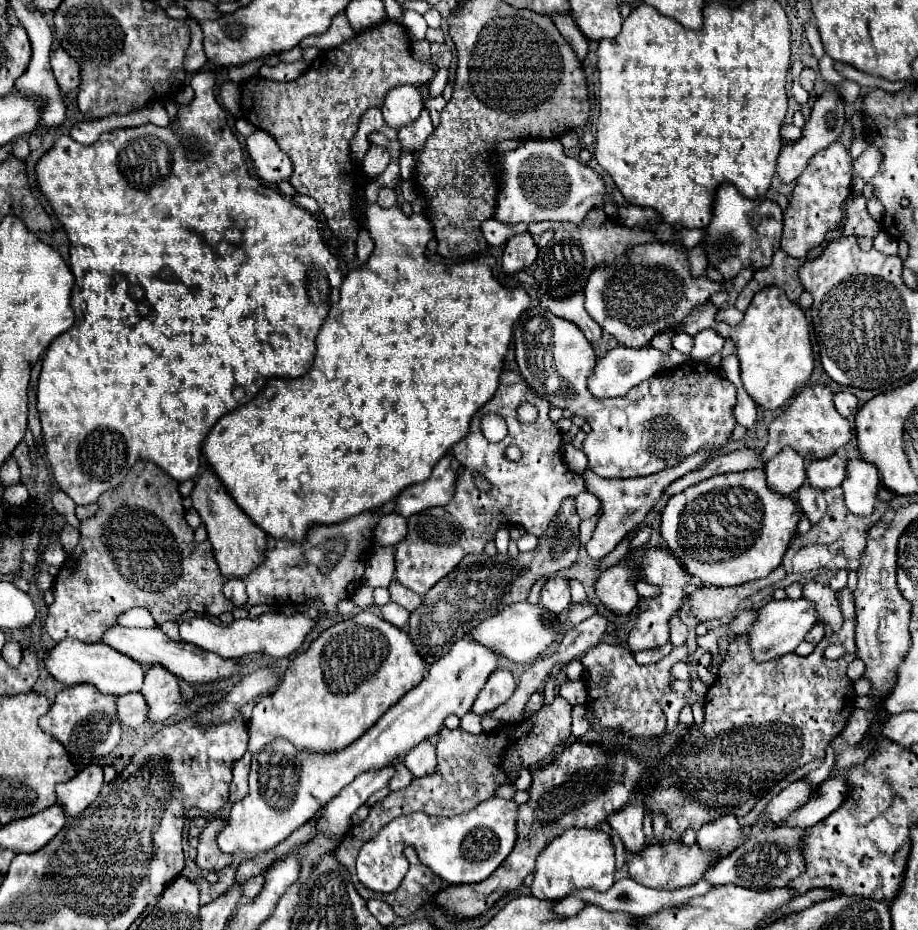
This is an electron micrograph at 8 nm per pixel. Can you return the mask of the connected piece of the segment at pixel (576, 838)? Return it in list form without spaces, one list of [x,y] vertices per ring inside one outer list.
[[[569,828],[561,836],[557,836],[553,840],[553,844],[549,844],[549,848],[543,848],[543,852],[537,856],[537,872],[535,872],[531,892],[533,892],[533,896],[537,896],[541,900],[561,900],[563,896],[567,896],[569,892],[579,890],[579,888],[593,888],[593,890],[605,892],[613,886],[613,882],[615,882],[615,848],[613,848],[609,834],[603,830]]]

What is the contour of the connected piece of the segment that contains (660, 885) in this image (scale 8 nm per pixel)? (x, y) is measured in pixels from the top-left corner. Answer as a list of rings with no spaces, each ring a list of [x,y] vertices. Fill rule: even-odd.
[[[671,836],[671,840],[667,842],[653,842],[647,844],[641,852],[637,852],[629,862],[627,862],[627,872],[629,878],[647,886],[647,888],[655,888],[655,890],[677,890],[677,888],[685,888],[685,886],[693,886],[697,884],[703,874],[713,868],[713,864],[717,864],[717,860],[713,860],[713,852],[701,852],[701,846],[695,842],[693,846],[685,846],[681,842],[681,838]]]

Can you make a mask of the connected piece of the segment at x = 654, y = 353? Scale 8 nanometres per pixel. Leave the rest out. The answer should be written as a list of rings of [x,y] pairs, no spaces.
[[[617,346],[613,350],[609,350],[603,358],[597,360],[593,372],[589,374],[587,386],[589,386],[589,392],[595,398],[617,398],[617,396],[625,396],[639,382],[655,376],[659,372],[661,364],[665,368],[673,368],[673,366],[683,364],[687,358],[689,356],[685,356],[685,354],[677,352],[677,350],[671,350],[669,354],[663,354],[661,350],[657,350],[653,346],[645,346],[645,348],[625,348],[625,346]]]

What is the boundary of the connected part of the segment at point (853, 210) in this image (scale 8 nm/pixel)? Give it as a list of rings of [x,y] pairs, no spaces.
[[[851,194],[843,206],[845,210],[845,226],[843,226],[843,234],[851,236],[869,236],[875,238],[881,232],[881,226],[877,220],[871,218],[871,214],[867,212],[867,200],[865,196],[855,196]]]

